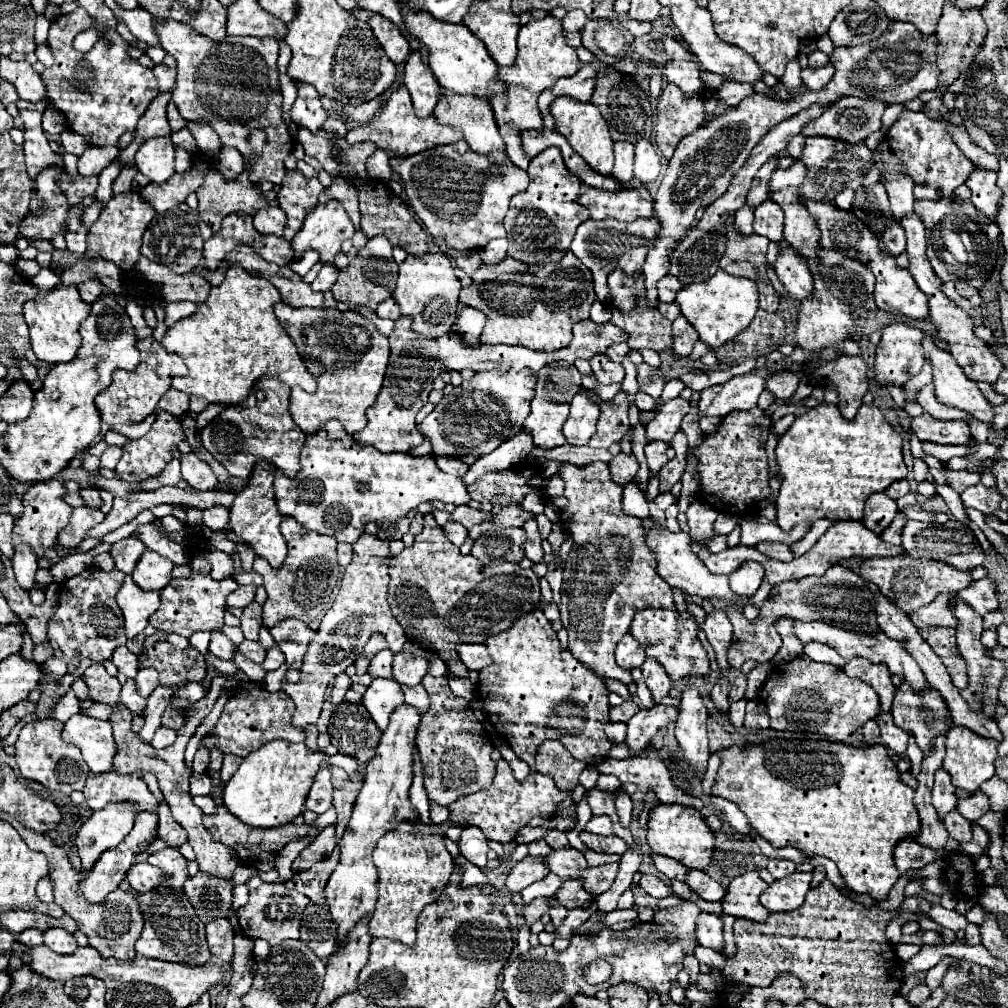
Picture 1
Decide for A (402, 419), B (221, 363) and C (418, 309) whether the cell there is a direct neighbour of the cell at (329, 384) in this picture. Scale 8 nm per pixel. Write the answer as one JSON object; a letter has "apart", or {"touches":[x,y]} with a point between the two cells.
{"A":{"touches":[379,390]},"B":{"touches":[297,352]},"C":"apart"}

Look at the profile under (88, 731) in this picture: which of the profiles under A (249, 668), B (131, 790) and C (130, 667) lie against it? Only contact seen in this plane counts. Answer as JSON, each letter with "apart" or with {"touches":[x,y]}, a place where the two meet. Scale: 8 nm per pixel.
{"A":"apart","B":{"touches":[101,772]},"C":"apart"}

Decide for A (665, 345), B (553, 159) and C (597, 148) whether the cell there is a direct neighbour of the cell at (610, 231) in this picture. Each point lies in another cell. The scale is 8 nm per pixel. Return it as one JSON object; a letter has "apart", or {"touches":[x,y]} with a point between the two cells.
{"A":{"touches":[611,272]},"B":{"touches":[576,231]},"C":"apart"}

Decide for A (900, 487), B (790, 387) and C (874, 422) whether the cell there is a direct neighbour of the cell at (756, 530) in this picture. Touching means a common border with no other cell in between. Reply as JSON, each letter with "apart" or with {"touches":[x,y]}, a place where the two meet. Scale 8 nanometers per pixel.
{"A":"apart","B":"apart","C":{"touches":[793,526]}}

